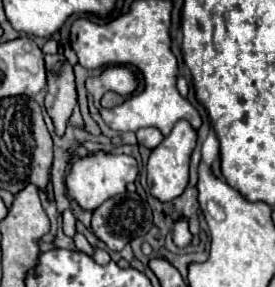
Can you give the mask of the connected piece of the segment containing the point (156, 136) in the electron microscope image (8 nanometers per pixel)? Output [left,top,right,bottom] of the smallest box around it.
[137,128,163,148]

